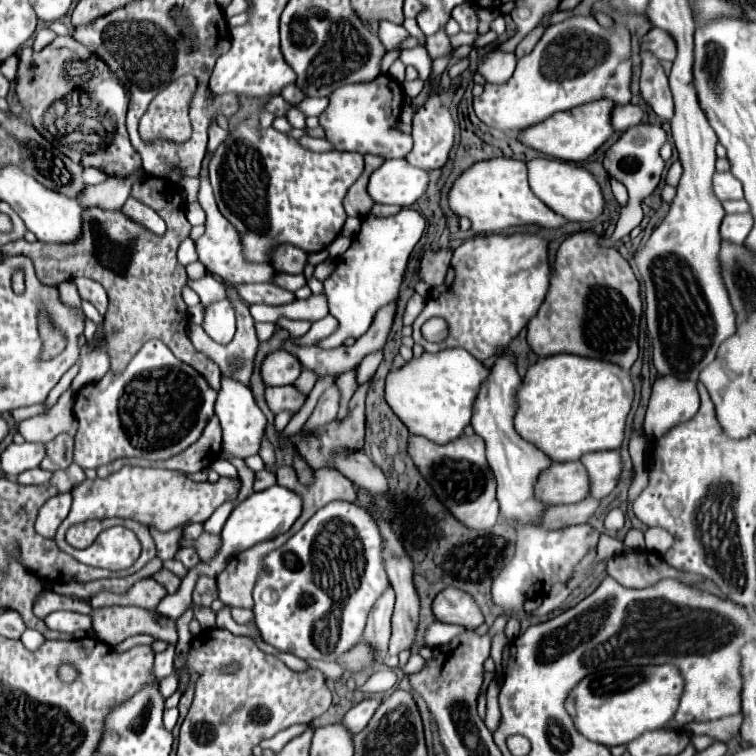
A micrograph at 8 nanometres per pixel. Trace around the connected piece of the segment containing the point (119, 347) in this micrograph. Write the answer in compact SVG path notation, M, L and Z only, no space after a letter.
M157 177L136 182L132 187L132 197L140 199L144 205L152 207L168 225L168 231L158 237L146 231L142 225L132 223L122 211L102 211L96 207L84 209L84 231L76 243L56 245L56 243L28 243L18 239L2 247L2 255L26 255L32 259L38 279L44 285L58 285L64 279L88 277L98 281L108 293L108 313L104 319L104 345L110 357L110 371L124 371L130 359L140 351L140 347L150 339L160 339L180 361L192 365L202 373L212 389L220 389L220 371L212 359L206 359L200 351L194 351L186 335L188 327L188 307L182 299L182 287L186 285L186 271L176 259L180 243L190 237L192 225L184 213L184 201L180 191L166 186L166 180L159 183Z

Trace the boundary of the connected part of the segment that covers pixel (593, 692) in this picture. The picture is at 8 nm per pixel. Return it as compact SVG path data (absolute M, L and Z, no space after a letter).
M670 665L618 667L584 677L566 699L576 729L606 747L626 745L640 733L668 727L682 697L682 673Z

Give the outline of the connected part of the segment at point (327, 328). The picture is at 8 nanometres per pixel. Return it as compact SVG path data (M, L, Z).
M326 315L326 317L322 317L322 319L314 321L314 323L312 323L312 329L310 329L304 337L294 339L294 343L296 343L296 345L316 345L320 339L332 335L336 327L338 327L338 321L336 321L332 315Z

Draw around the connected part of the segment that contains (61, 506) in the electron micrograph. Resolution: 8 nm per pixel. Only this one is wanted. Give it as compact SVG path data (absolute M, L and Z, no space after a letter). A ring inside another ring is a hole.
M60 493L60 495L50 497L36 515L36 521L34 521L36 533L40 533L42 537L48 537L48 539L54 539L58 525L64 521L64 517L70 511L70 505L72 505L70 493Z

